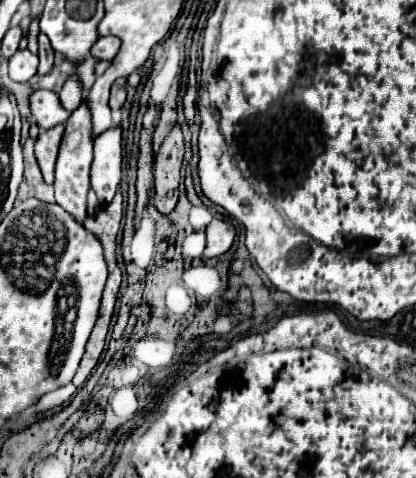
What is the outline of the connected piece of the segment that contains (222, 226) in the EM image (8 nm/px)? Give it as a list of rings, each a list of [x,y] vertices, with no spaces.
[[[212,220],[206,226],[206,250],[204,250],[204,254],[208,258],[222,256],[224,252],[230,250],[230,246],[234,242],[234,234],[236,234],[234,224],[224,222],[224,220]]]

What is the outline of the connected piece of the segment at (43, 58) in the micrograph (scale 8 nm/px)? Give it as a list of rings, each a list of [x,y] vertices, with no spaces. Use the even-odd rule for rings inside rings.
[[[40,34],[40,36],[38,36],[38,43],[39,65],[37,74],[43,76],[48,74],[54,65],[55,51],[52,50],[52,46],[50,46],[50,42],[48,42],[48,36],[46,36],[46,34]]]

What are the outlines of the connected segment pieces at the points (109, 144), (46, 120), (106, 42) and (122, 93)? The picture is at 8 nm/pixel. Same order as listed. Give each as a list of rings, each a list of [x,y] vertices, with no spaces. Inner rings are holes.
[[[120,128],[106,130],[94,140],[94,162],[90,170],[90,186],[102,206],[112,202],[122,178],[122,136]]]
[[[34,90],[30,94],[30,112],[40,130],[48,130],[56,124],[62,124],[70,116],[62,108],[58,94],[54,94],[52,90]]]
[[[104,36],[96,40],[96,44],[90,50],[90,56],[96,60],[112,60],[118,48],[120,48],[120,40],[116,36]]]
[[[118,78],[114,84],[112,84],[112,90],[110,90],[110,108],[112,110],[118,110],[122,108],[126,100],[126,78]]]

